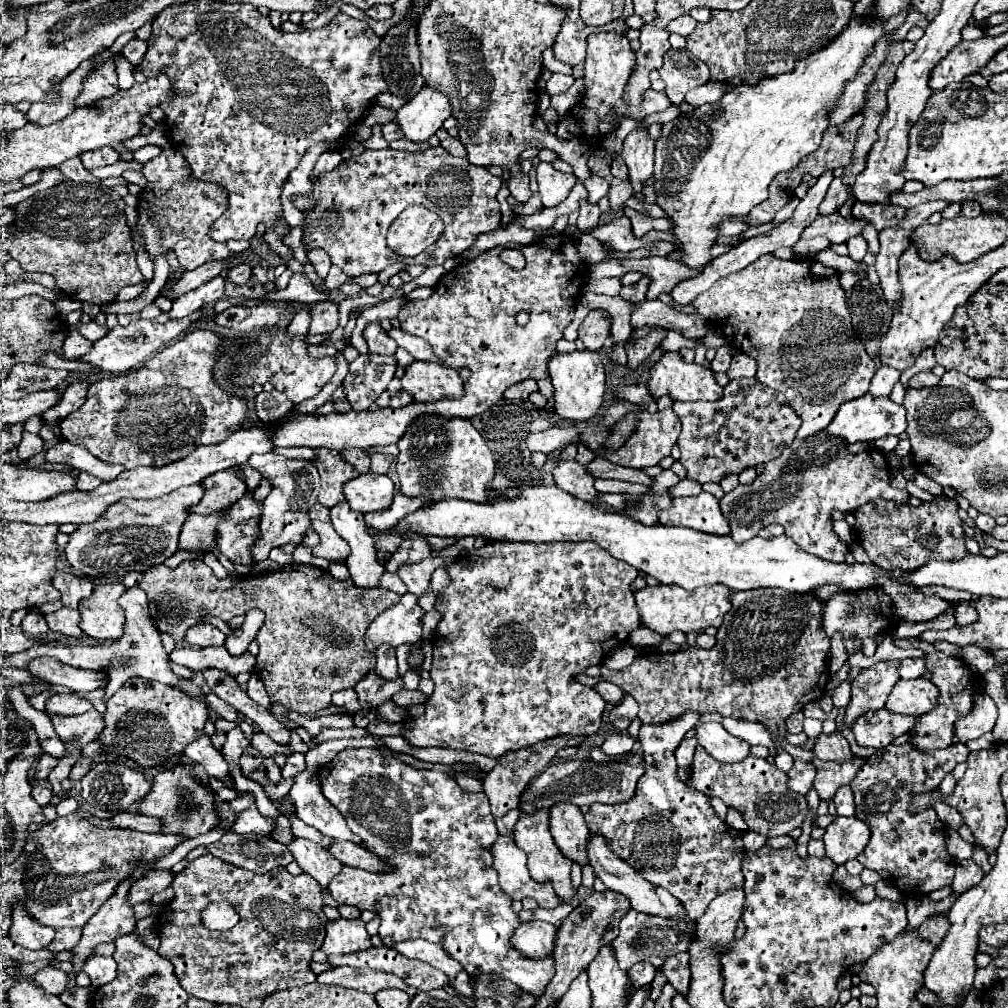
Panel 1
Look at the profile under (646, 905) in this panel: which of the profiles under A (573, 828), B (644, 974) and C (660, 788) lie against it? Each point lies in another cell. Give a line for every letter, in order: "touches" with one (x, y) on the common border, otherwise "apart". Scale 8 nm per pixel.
A: touches (587, 849)
B: apart
C: touches (644, 877)

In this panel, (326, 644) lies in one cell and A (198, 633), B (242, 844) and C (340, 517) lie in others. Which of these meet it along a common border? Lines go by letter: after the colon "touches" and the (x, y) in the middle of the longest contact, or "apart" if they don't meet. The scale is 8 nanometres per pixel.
A: touches (191, 627)
B: apart
C: touches (362, 588)

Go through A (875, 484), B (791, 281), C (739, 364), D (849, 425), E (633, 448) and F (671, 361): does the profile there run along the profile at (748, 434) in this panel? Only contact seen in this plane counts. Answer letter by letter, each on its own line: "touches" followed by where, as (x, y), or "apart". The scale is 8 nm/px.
A: touches (781, 453)
B: touches (785, 402)
C: touches (743, 377)
D: apart
E: touches (680, 423)
F: touches (700, 399)

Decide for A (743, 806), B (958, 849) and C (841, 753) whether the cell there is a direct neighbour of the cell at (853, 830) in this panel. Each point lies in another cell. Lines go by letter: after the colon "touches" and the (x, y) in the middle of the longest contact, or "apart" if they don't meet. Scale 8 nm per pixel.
A: apart
B: apart
C: apart

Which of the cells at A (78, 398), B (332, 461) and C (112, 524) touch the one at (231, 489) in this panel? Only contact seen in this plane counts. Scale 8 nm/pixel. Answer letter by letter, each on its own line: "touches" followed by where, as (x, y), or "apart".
A: apart
B: apart
C: touches (198, 500)

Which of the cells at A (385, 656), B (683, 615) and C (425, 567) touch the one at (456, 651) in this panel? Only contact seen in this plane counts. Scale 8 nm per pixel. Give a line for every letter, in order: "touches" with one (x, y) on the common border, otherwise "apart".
A: apart
B: touches (636, 607)
C: touches (449, 563)

